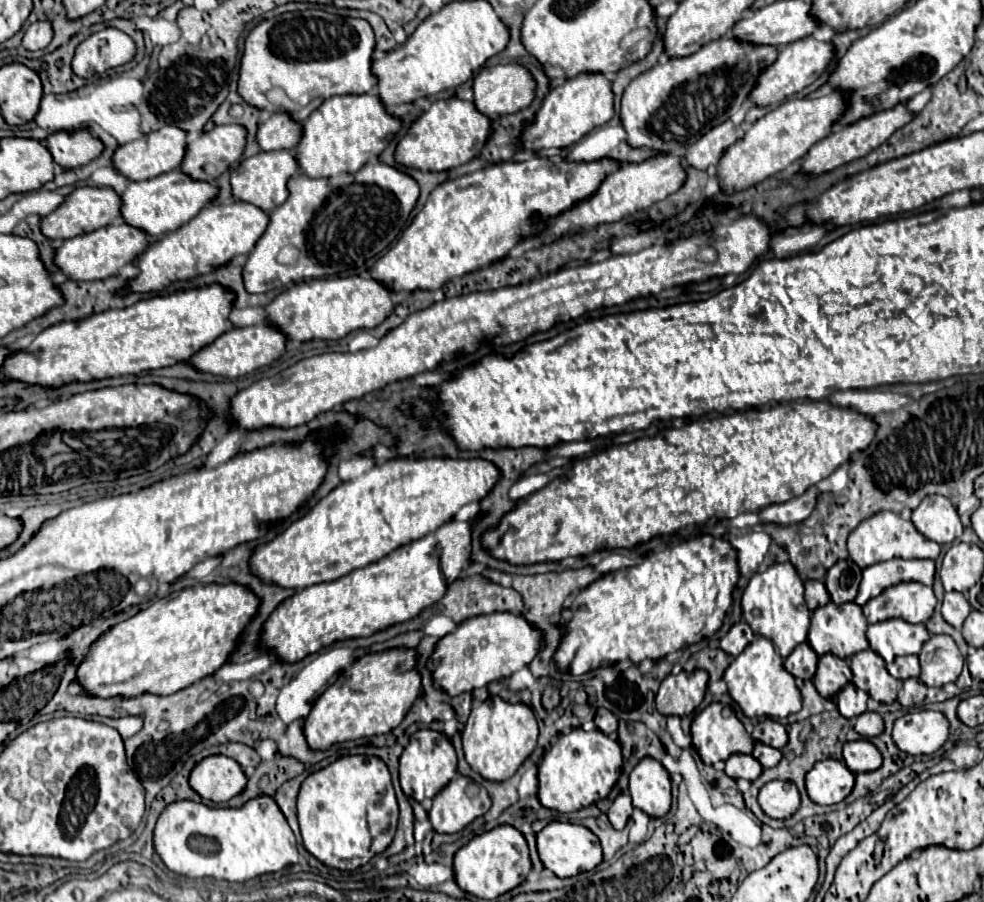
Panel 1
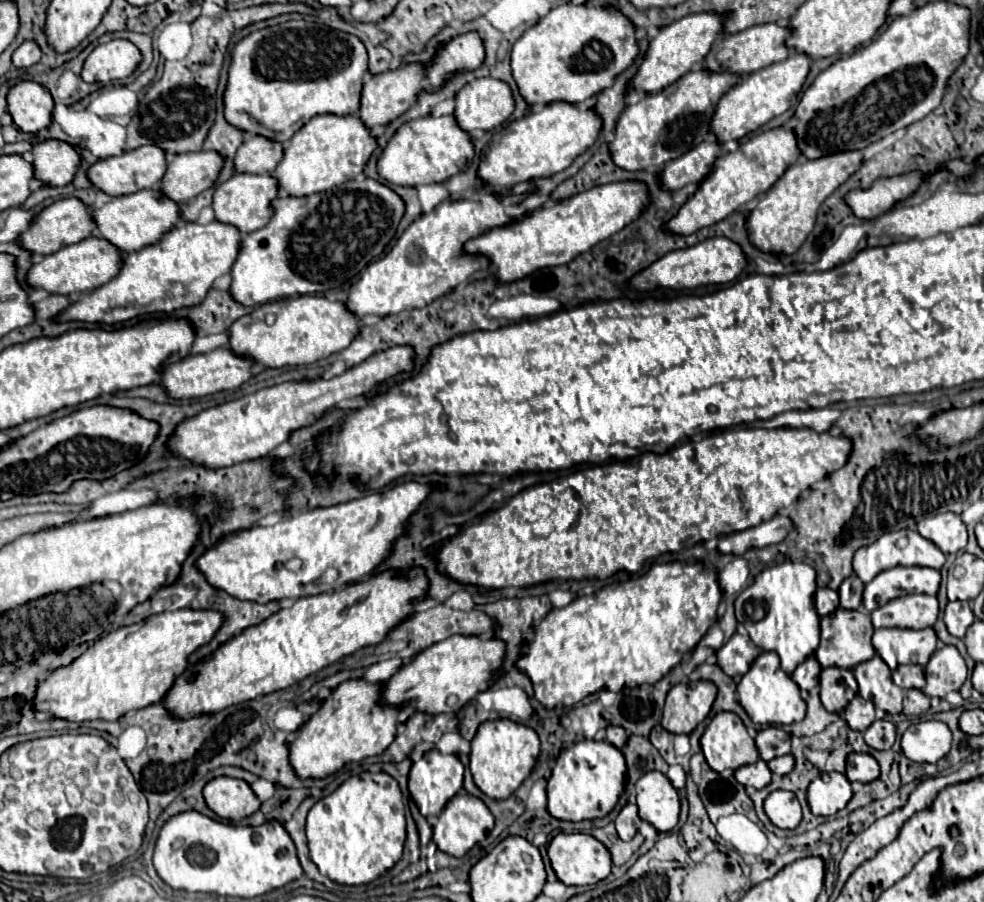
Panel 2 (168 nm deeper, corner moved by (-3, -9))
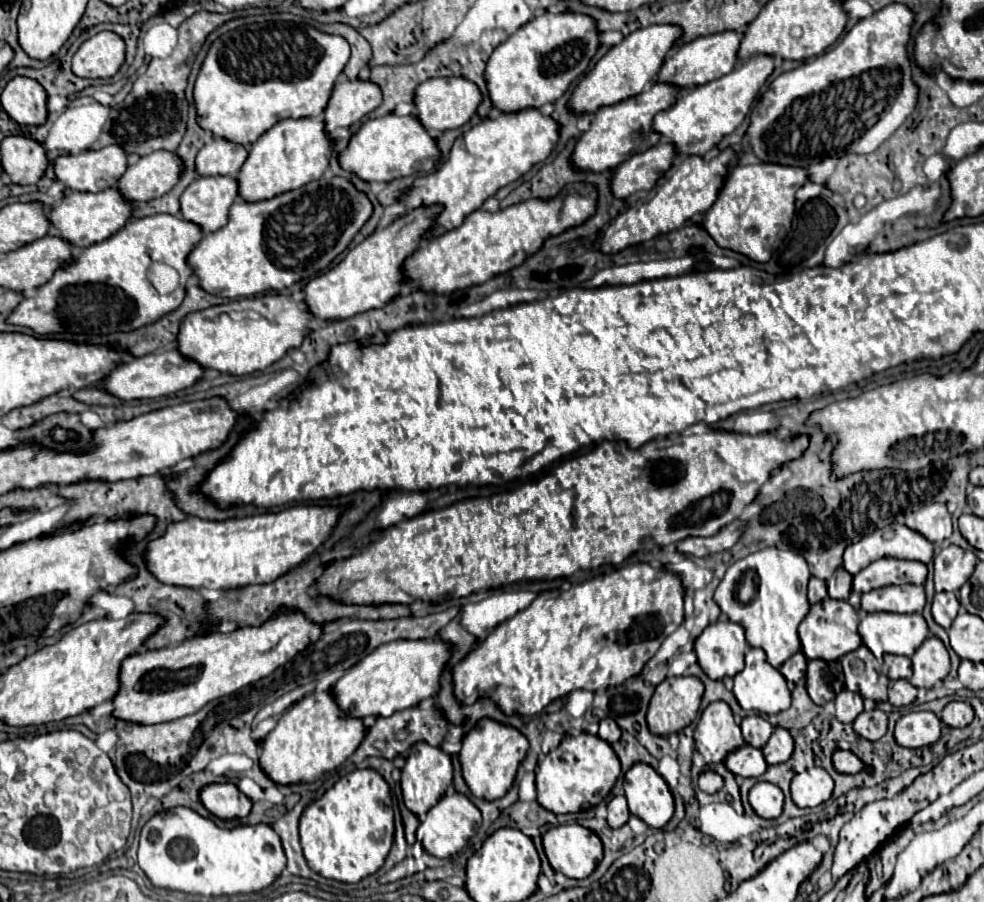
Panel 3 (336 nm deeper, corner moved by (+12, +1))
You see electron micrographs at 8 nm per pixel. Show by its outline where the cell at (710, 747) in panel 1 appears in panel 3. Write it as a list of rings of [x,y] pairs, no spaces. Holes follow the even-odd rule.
[[[725,702],[709,704],[695,728],[695,748],[707,764],[721,762],[725,756],[745,744],[741,728],[733,720],[733,712]]]

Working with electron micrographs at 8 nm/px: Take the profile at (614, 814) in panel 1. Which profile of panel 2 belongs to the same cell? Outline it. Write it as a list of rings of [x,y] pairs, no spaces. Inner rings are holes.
[[[626,804],[624,808],[622,808],[622,812],[618,814],[618,818],[616,818],[616,830],[618,830],[618,836],[622,838],[622,840],[632,840],[634,838],[634,834],[638,832],[638,828],[640,828],[640,824],[642,824],[642,820],[640,820],[640,816],[638,816],[638,806],[636,804]]]

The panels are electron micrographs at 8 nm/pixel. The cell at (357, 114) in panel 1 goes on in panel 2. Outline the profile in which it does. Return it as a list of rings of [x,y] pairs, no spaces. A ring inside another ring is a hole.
[[[314,116],[284,144],[284,156],[272,176],[280,194],[310,196],[358,178],[374,150],[376,140],[358,116]]]

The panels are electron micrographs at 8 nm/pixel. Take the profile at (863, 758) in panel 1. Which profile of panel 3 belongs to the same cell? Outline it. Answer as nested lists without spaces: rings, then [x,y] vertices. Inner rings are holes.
[[[835,750],[833,752],[833,766],[841,774],[857,774],[863,768],[861,760],[849,750]]]

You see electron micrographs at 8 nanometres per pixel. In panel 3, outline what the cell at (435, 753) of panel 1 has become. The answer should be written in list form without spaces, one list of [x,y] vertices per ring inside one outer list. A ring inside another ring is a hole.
[[[417,742],[411,748],[411,754],[401,770],[401,790],[403,790],[403,800],[405,806],[415,814],[415,816],[425,816],[425,812],[437,804],[437,800],[445,794],[447,786],[453,782],[453,766],[449,754],[445,754],[441,748],[435,748],[427,742]]]

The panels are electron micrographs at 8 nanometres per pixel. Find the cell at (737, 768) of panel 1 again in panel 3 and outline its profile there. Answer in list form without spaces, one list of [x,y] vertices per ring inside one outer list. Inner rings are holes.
[[[749,744],[733,750],[725,758],[725,766],[735,776],[745,776],[745,778],[747,776],[761,776],[767,770],[767,762],[765,762],[761,750],[749,746]]]

